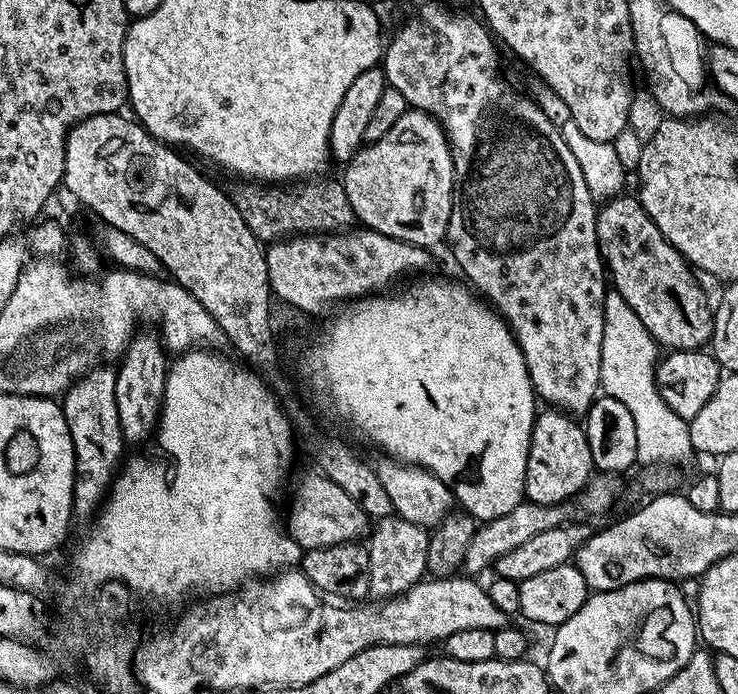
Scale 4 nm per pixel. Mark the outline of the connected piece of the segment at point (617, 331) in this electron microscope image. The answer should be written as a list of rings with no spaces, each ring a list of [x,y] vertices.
[[[615,290],[604,296],[604,329],[602,330],[602,370],[600,386],[603,395],[613,396],[630,410],[638,434],[637,461],[644,466],[680,464],[694,449],[690,442],[688,421],[678,418],[660,397],[656,388],[658,345],[642,326],[642,318],[630,310],[626,298]]]

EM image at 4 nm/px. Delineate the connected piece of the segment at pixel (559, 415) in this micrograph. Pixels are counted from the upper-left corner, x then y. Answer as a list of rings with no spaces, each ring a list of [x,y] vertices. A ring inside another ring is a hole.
[[[559,410],[544,411],[537,415],[532,426],[524,495],[534,504],[564,504],[571,496],[579,497],[594,475],[590,445],[579,419]]]

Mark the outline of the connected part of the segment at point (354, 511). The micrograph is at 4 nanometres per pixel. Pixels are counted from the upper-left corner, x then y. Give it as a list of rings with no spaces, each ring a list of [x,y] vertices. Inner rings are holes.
[[[312,470],[296,484],[296,493],[292,496],[292,505],[286,508],[286,527],[288,536],[298,542],[302,550],[321,548],[322,546],[338,546],[339,544],[355,544],[363,541],[370,532],[370,518],[342,486],[330,482],[319,471]]]

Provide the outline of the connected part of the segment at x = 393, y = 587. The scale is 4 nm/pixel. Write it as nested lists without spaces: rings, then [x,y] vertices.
[[[395,514],[375,521],[367,537],[366,547],[370,554],[368,591],[377,601],[383,602],[391,600],[393,596],[401,596],[403,592],[425,579],[428,572],[429,535],[429,529],[414,526],[414,522],[406,522]]]

